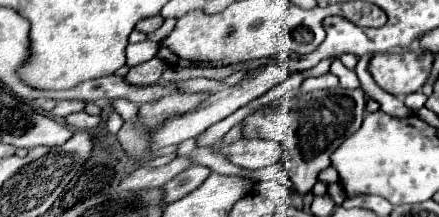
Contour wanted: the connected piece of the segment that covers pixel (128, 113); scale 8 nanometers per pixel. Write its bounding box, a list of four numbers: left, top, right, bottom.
[112,98,138,122]

